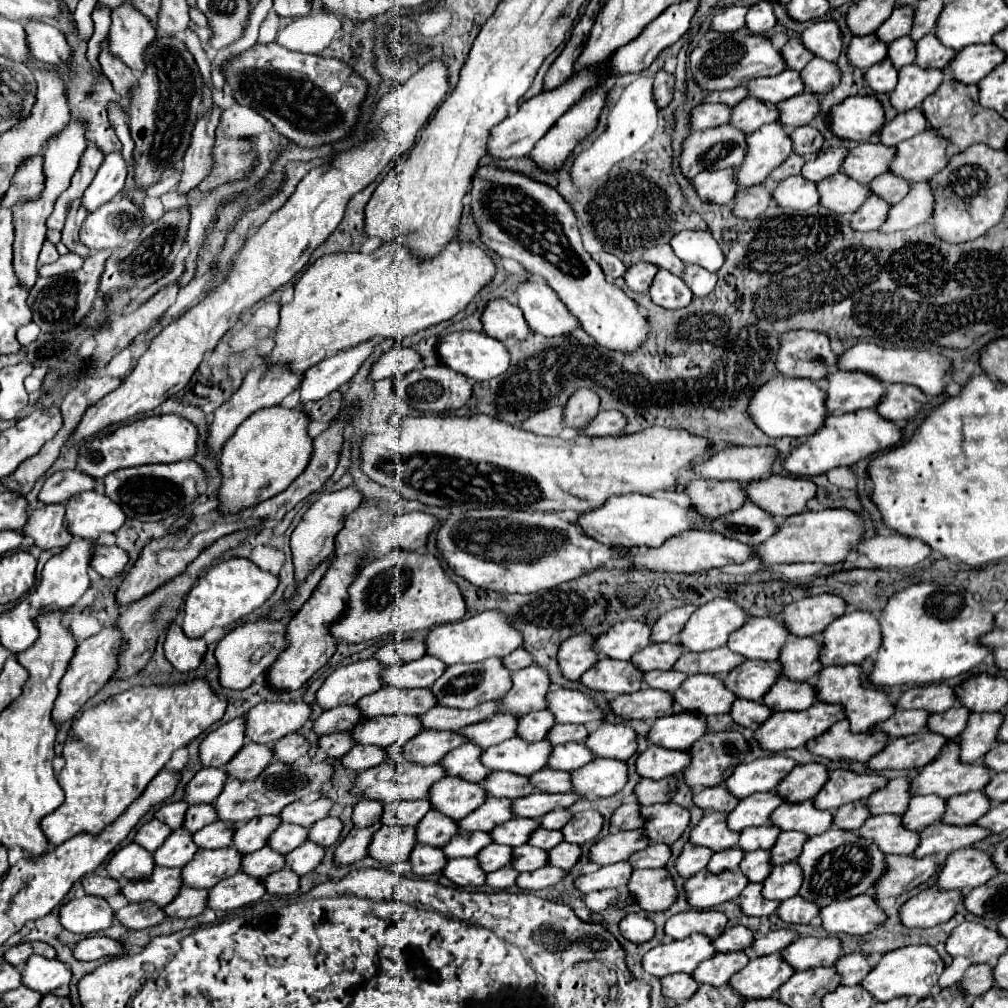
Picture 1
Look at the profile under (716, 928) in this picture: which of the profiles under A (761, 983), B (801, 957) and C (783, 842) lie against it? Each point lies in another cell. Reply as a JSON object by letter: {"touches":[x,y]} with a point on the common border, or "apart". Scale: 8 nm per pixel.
{"A":"apart","B":"apart","C":"apart"}

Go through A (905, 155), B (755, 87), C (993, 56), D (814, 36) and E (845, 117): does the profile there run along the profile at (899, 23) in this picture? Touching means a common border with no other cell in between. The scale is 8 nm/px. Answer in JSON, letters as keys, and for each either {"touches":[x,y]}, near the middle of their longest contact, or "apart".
{"A":"apart","B":"apart","C":"apart","D":"apart","E":"apart"}

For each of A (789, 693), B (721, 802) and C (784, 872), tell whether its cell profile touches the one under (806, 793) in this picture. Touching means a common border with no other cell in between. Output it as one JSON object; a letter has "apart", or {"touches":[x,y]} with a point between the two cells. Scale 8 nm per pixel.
{"A":"apart","B":"apart","C":"apart"}

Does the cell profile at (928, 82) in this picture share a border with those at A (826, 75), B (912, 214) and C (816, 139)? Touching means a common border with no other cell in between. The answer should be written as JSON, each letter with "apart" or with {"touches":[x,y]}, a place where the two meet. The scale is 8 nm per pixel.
{"A":"apart","B":"apart","C":"apart"}

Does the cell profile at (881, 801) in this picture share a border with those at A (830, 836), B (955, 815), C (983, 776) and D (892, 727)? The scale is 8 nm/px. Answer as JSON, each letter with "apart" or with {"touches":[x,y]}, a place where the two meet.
{"A":"apart","B":"apart","C":{"touches":[909,788]},"D":"apart"}

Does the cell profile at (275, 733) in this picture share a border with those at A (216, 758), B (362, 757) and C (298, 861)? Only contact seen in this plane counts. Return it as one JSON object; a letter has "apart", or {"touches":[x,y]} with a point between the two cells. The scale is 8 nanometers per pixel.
{"A":{"touches":[244,728]},"B":"apart","C":"apart"}

